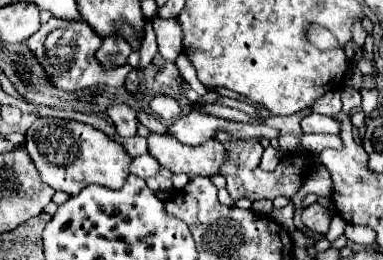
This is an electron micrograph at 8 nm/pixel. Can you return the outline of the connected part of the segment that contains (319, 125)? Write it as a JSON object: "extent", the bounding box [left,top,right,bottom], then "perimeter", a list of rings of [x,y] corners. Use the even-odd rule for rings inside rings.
{"extent":[301,112,341,134],"perimeter":[[[315,112],[301,120],[301,128],[305,134],[339,134],[341,132],[341,126],[335,118],[327,118]]]}

